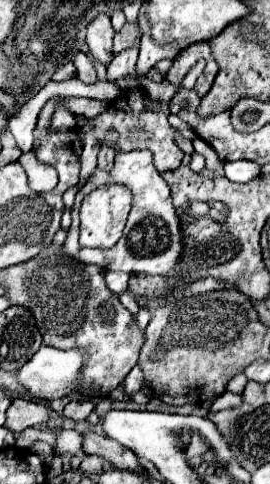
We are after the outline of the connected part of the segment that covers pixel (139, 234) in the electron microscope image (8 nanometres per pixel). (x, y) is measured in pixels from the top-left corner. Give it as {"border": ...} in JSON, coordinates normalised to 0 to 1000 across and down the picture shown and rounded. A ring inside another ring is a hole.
{"border":[[[500,308],[500,312],[433,312],[419,353],[374,353],[359,349],[330,378],[300,386],[300,395],[278,407],[270,424],[270,461],[256,469],[256,486],[233,506],[233,523],[300,539],[300,543],[344,543],[367,548],[389,560],[463,560],[485,568],[507,564],[552,564],[552,568],[641,568],[648,543],[670,527],[670,477],[663,477],[663,452],[641,432],[633,395],[626,382],[604,374],[589,353],[567,341],[567,316],[544,308]],[[389,378],[456,378],[493,399],[493,428],[456,477],[456,490],[433,498],[411,514],[315,514],[293,506],[293,424],[300,411],[337,399],[344,390],[389,382]]]}

